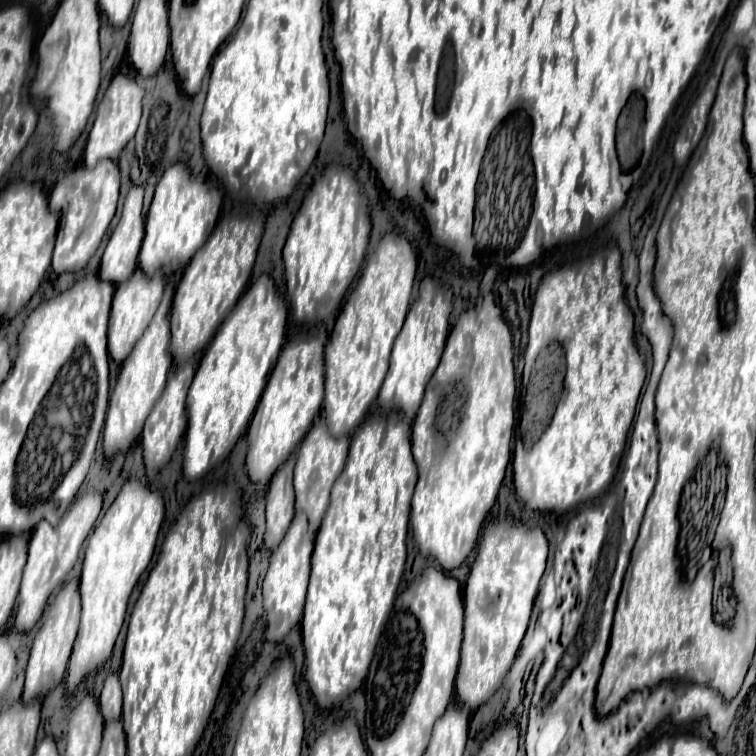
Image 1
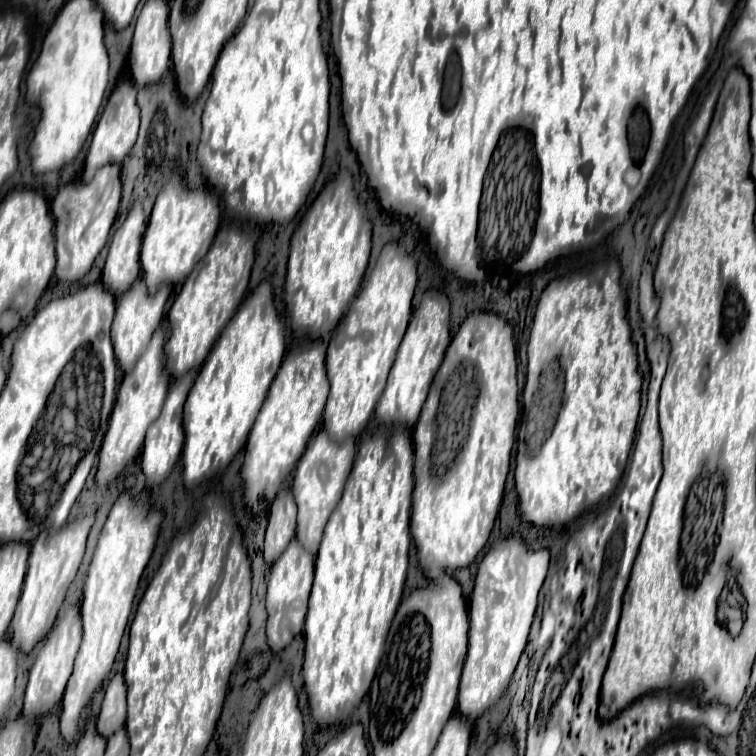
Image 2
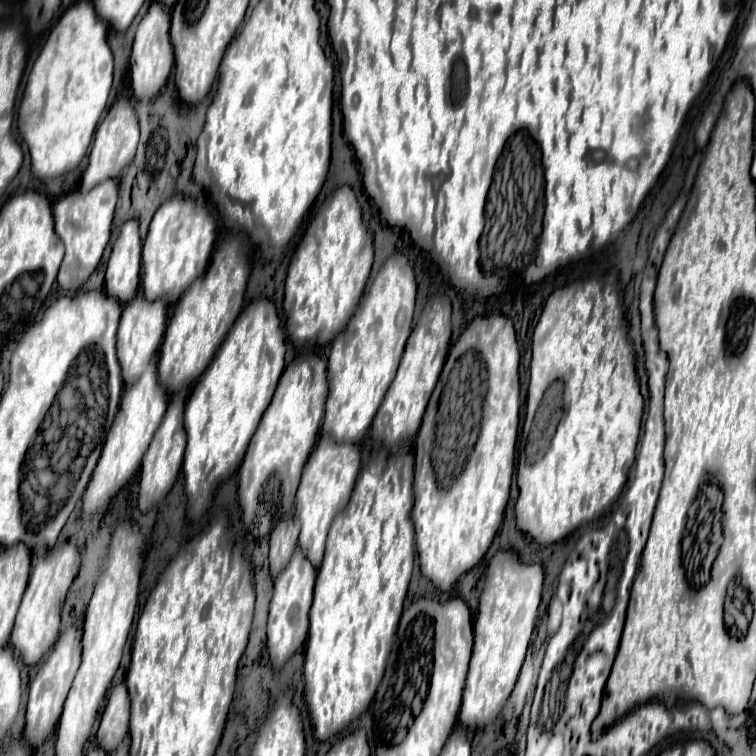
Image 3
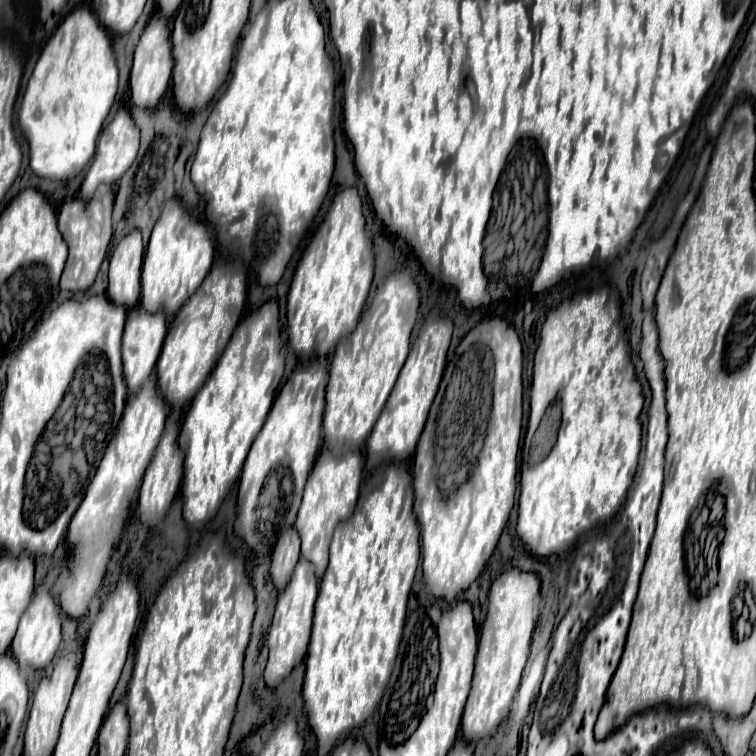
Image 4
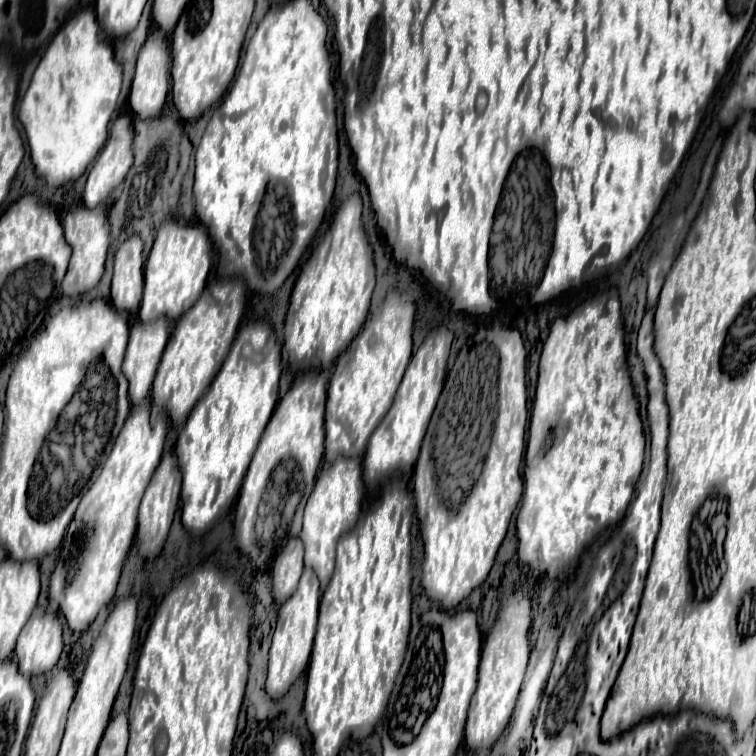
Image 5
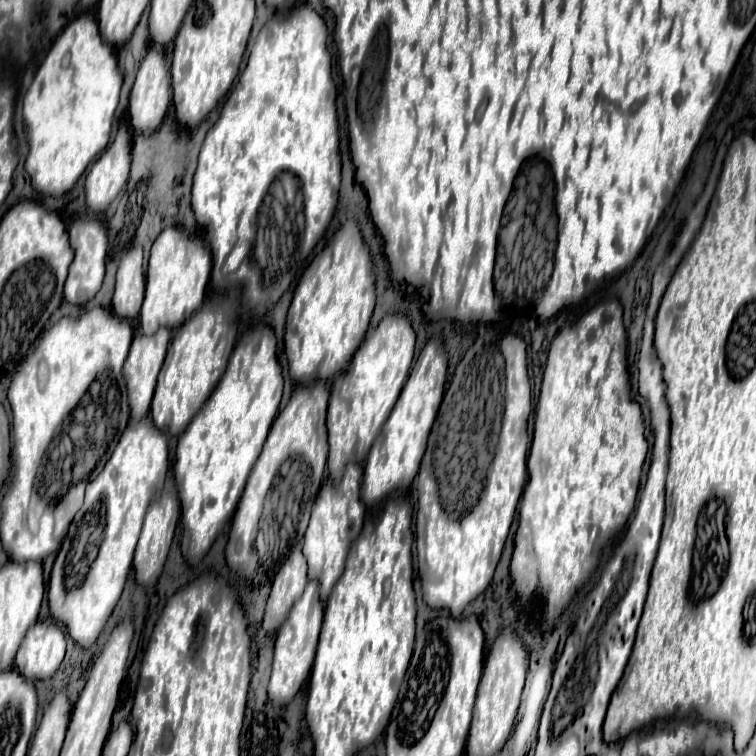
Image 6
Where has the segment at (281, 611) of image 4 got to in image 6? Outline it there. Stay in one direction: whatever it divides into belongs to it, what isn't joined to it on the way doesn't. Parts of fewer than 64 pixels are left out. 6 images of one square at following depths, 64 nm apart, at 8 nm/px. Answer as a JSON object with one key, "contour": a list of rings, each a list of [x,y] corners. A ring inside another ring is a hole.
{"contour":[[[308,580],[304,594],[294,602],[290,608],[284,624],[276,632],[276,642],[274,642],[274,662],[272,662],[272,674],[268,682],[268,698],[274,706],[284,706],[288,704],[304,680],[310,676],[310,668],[314,662],[314,652],[318,644],[318,634],[322,626],[322,616],[324,616],[324,604],[318,594],[318,580]]]}

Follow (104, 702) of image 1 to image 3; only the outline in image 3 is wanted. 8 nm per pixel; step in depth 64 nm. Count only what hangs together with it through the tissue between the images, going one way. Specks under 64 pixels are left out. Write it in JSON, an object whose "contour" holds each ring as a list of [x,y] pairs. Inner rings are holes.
{"contour":[[[122,682],[108,690],[106,708],[100,716],[96,740],[106,752],[116,748],[116,744],[120,744],[120,740],[126,736],[128,716],[130,716],[130,696],[128,696],[126,684]]]}

